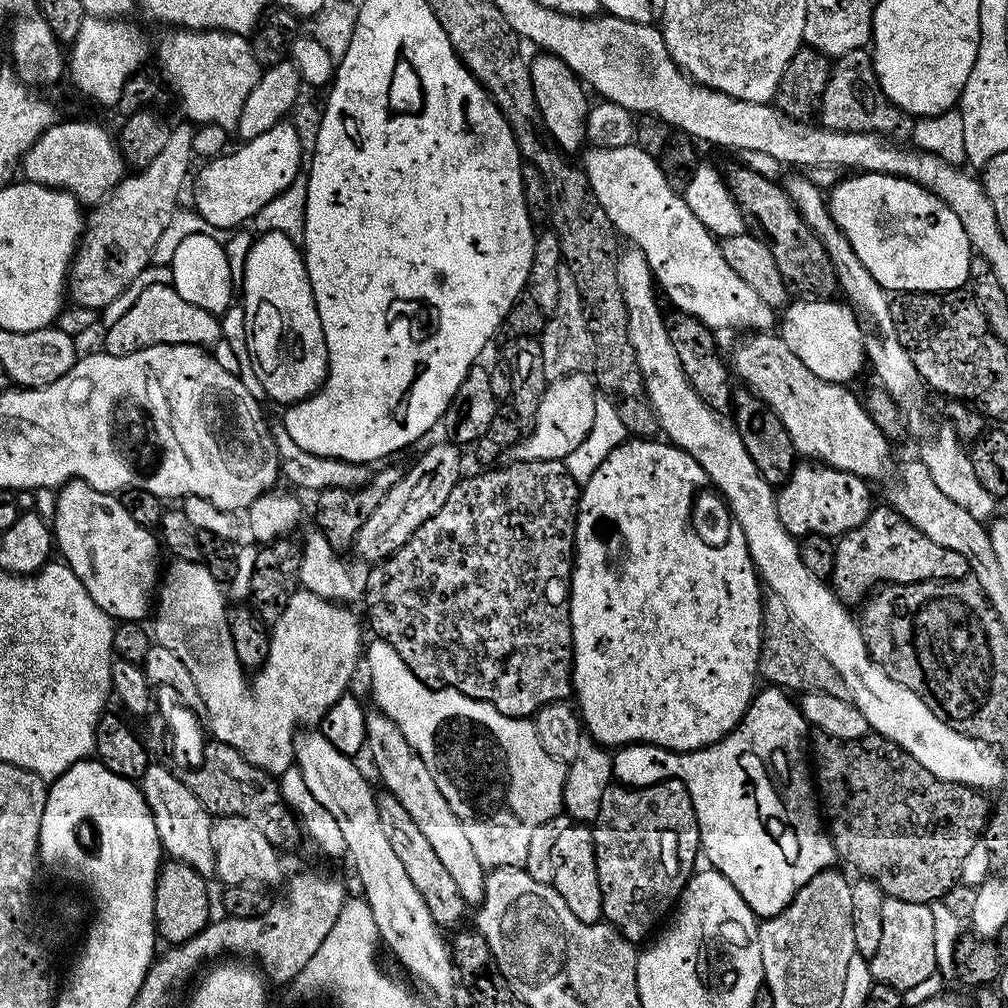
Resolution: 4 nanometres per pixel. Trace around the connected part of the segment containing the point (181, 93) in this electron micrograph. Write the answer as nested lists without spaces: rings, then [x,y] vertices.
[[[173,27],[165,32],[156,48],[156,60],[178,98],[181,115],[194,124],[210,123],[235,131],[241,107],[264,71],[248,45],[249,37],[195,28]]]

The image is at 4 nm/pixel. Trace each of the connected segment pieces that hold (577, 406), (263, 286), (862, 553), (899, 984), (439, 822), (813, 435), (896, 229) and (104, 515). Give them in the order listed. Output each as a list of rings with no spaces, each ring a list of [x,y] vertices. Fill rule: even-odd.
[[[575,372],[551,381],[538,402],[536,418],[530,425],[532,433],[525,435],[514,449],[517,460],[562,460],[587,436],[594,422],[595,398],[598,389],[588,372]]]
[[[266,232],[255,237],[252,249],[248,252],[248,257],[244,260],[244,299],[242,305],[245,310],[247,320],[248,335],[250,337],[251,358],[255,363],[257,378],[265,387],[265,394],[269,401],[277,400],[280,406],[296,404],[299,400],[305,400],[307,396],[312,396],[324,385],[324,379],[328,377],[328,351],[326,350],[326,338],[322,334],[322,318],[318,318],[318,306],[314,302],[314,294],[310,290],[310,278],[306,274],[303,251],[298,247],[297,241],[286,238],[286,234],[281,232]]]
[[[891,506],[873,507],[866,522],[862,522],[862,526],[845,532],[835,541],[835,550],[836,557],[830,584],[836,595],[848,606],[856,603],[859,605],[877,586],[917,584],[923,580],[963,580],[970,572],[966,558],[962,554],[946,550],[942,546],[938,546],[938,542],[930,542],[930,538],[926,538],[926,534],[922,534],[922,530],[918,530],[906,518],[902,518],[902,514]]]
[[[885,899],[882,906],[882,942],[870,960],[872,979],[901,990],[924,984],[938,968],[934,942],[934,914],[926,904]]]
[[[379,710],[369,711],[366,715],[367,755],[372,755],[372,764],[380,775],[383,787],[410,814],[410,819],[422,830],[426,842],[434,849],[434,854],[442,866],[446,866],[450,878],[458,885],[458,894],[462,894],[465,905],[479,906],[483,902],[484,879],[486,870],[482,862],[478,862],[478,854],[474,854],[474,846],[470,846],[470,838],[466,835],[466,826],[458,822],[458,814],[450,810],[450,802],[442,798],[442,790],[438,790],[438,782],[434,782],[434,774],[426,770],[426,762],[422,762],[419,754],[406,742],[406,738],[395,722]]]
[[[767,331],[747,336],[749,337],[733,350],[732,360],[730,356],[731,371],[735,379],[740,379],[744,383],[741,385],[755,394],[780,419],[782,426],[786,426],[786,434],[790,434],[790,442],[794,442],[801,457],[865,478],[880,476],[887,470],[889,437],[872,421],[872,415],[868,413],[861,397],[859,400],[851,392],[851,387],[818,378],[818,374],[809,370],[802,358],[798,358],[798,354],[794,354],[794,350],[790,350],[790,346],[786,346],[786,342],[778,334]]]
[[[860,172],[852,174],[849,180],[844,180],[831,194],[827,197],[827,208],[832,216],[833,222],[840,228],[842,234],[850,242],[855,254],[861,259],[862,265],[866,266],[870,274],[876,279],[885,291],[889,294],[898,292],[955,292],[963,289],[969,283],[970,277],[968,271],[972,265],[972,243],[966,238],[966,230],[962,230],[962,222],[958,222],[958,214],[954,214],[954,210],[950,210],[950,206],[946,206],[946,202],[942,202],[928,189],[923,188],[921,184],[916,184],[913,180],[906,180],[903,176],[887,176],[881,172]]]
[[[69,480],[67,484],[60,485],[55,496],[56,513],[53,514],[52,518],[50,517],[50,527],[54,537],[55,547],[58,549],[58,552],[60,548],[61,554],[64,555],[61,556],[63,563],[67,564],[70,570],[74,570],[74,574],[82,582],[82,586],[86,586],[90,598],[94,598],[96,605],[98,605],[103,612],[107,612],[109,617],[115,618],[120,622],[143,621],[145,619],[143,616],[146,615],[147,612],[149,615],[150,609],[153,607],[154,593],[158,588],[158,570],[156,574],[156,544],[158,548],[158,540],[154,535],[153,529],[138,526],[138,522],[134,522],[134,518],[130,518],[130,514],[126,514],[126,506],[119,495],[111,492],[103,492],[102,490],[94,490],[94,486],[90,486],[85,480]]]

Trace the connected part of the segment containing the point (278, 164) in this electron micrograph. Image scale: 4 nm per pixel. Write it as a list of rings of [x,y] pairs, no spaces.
[[[278,123],[253,140],[243,141],[237,152],[229,151],[205,163],[208,165],[196,176],[194,210],[207,222],[209,229],[232,228],[243,220],[251,221],[270,198],[286,190],[286,186],[301,175],[300,136],[295,126],[288,123]]]

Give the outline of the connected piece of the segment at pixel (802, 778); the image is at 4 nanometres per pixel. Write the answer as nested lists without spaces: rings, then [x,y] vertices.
[[[764,686],[764,689],[761,687],[753,696],[752,702],[739,724],[728,735],[722,737],[715,744],[694,749],[692,752],[673,754],[665,748],[658,747],[658,745],[643,743],[626,744],[617,747],[612,752],[612,779],[615,783],[623,784],[626,788],[645,788],[647,784],[651,784],[655,780],[670,780],[673,778],[684,783],[690,794],[690,802],[694,802],[694,814],[700,827],[700,847],[703,859],[708,859],[712,863],[709,865],[732,883],[734,890],[738,890],[738,894],[742,894],[746,906],[750,906],[750,910],[758,918],[776,916],[782,910],[786,910],[786,906],[795,898],[798,890],[802,890],[802,886],[806,886],[806,882],[810,882],[810,878],[814,878],[819,872],[831,869],[833,867],[832,860],[837,859],[832,837],[826,831],[821,809],[818,807],[818,796],[814,791],[814,776],[810,771],[809,757],[806,755],[806,741],[810,736],[810,725],[804,719],[804,714],[800,711],[797,701],[795,699],[791,700],[791,698],[793,699],[785,689],[775,686]]]

